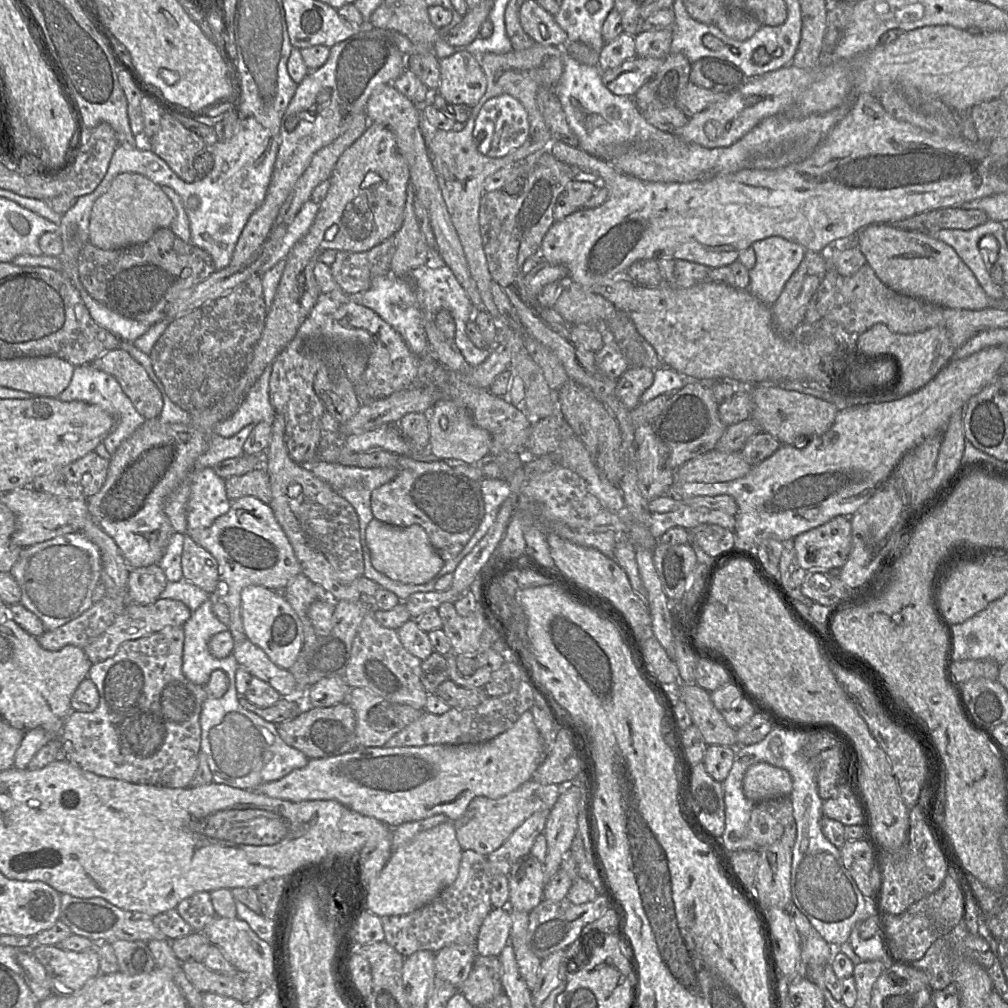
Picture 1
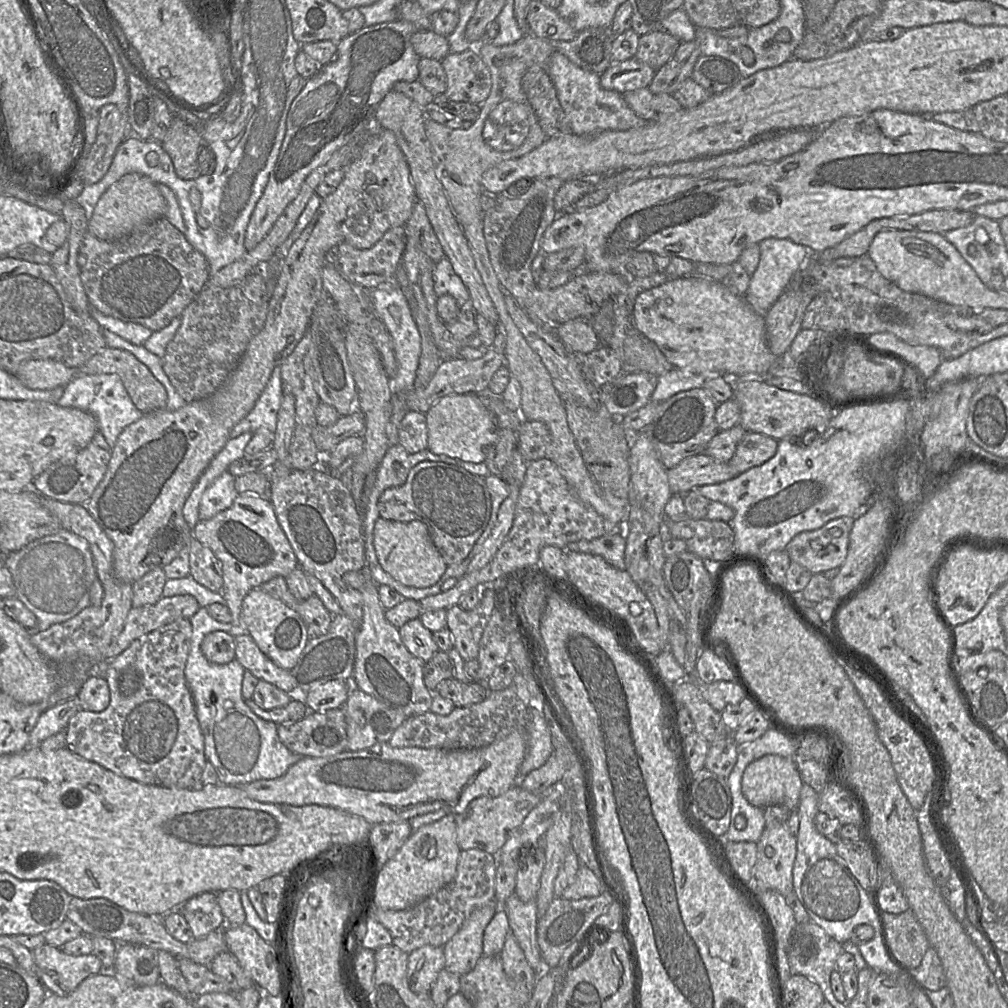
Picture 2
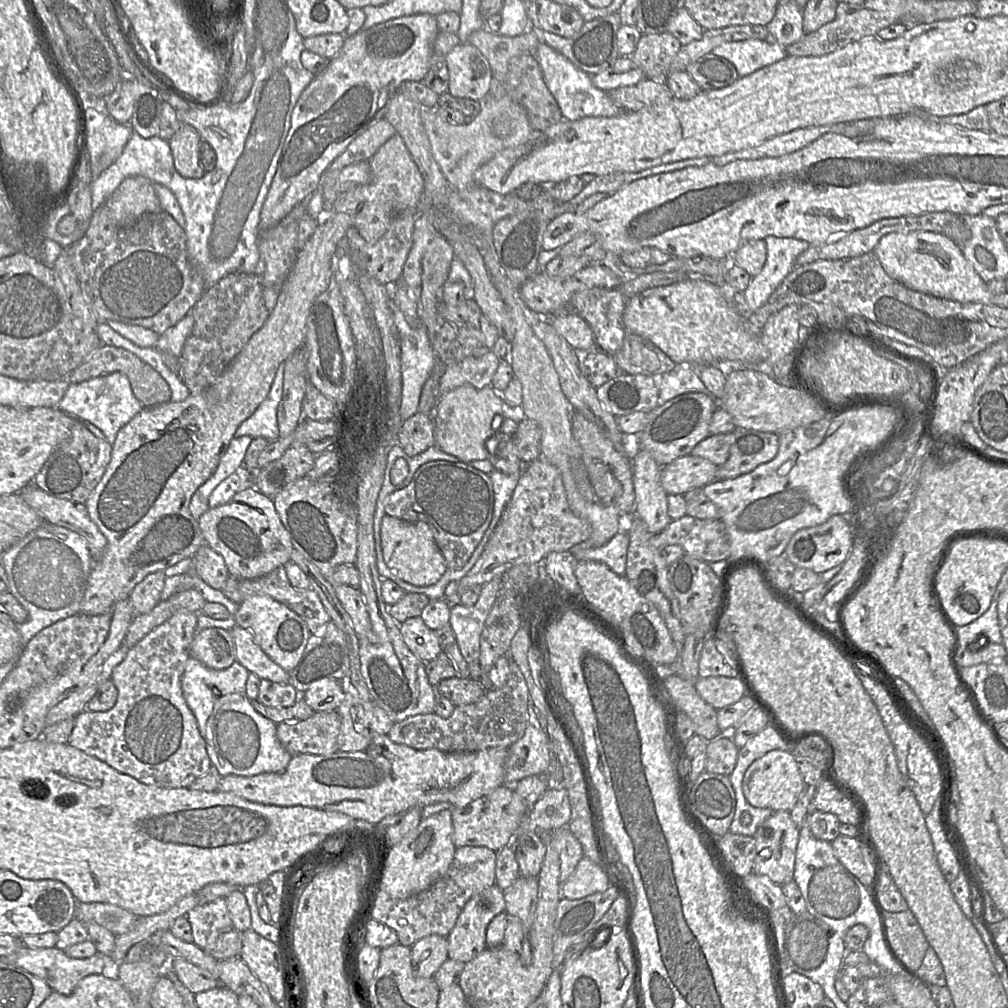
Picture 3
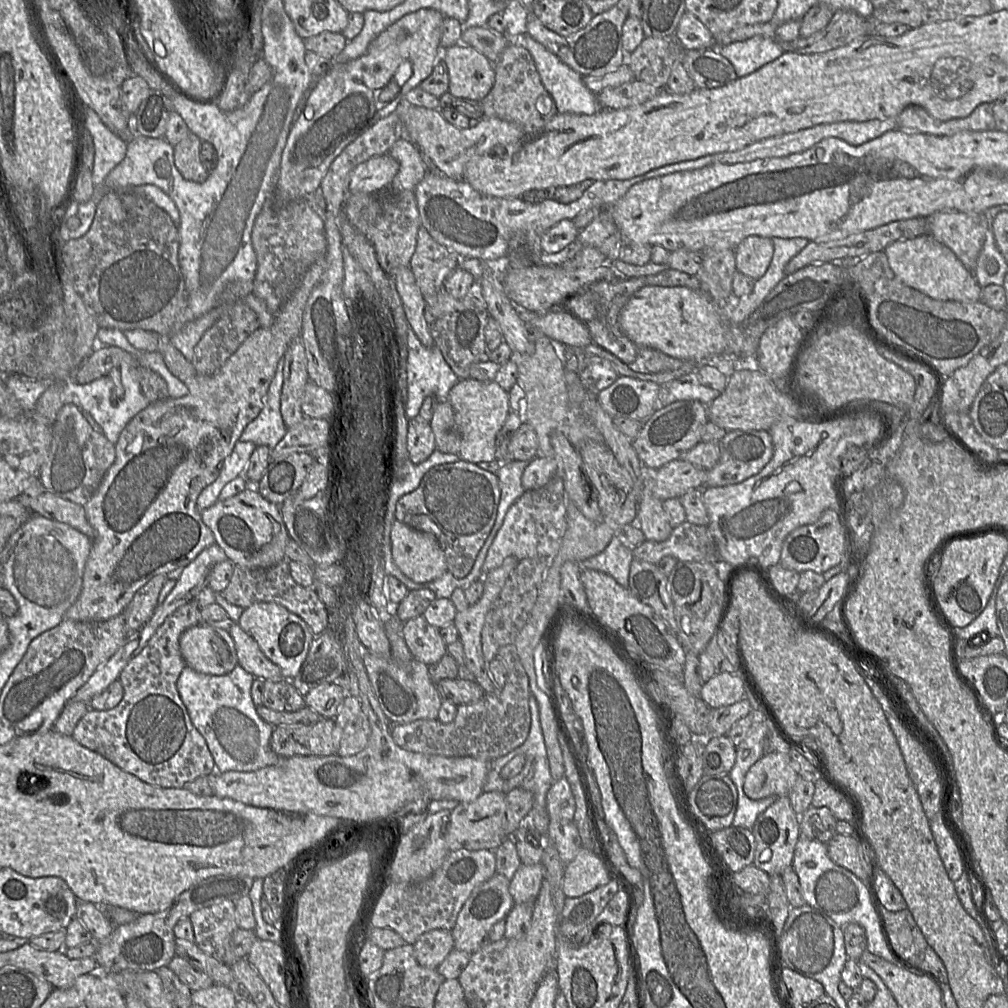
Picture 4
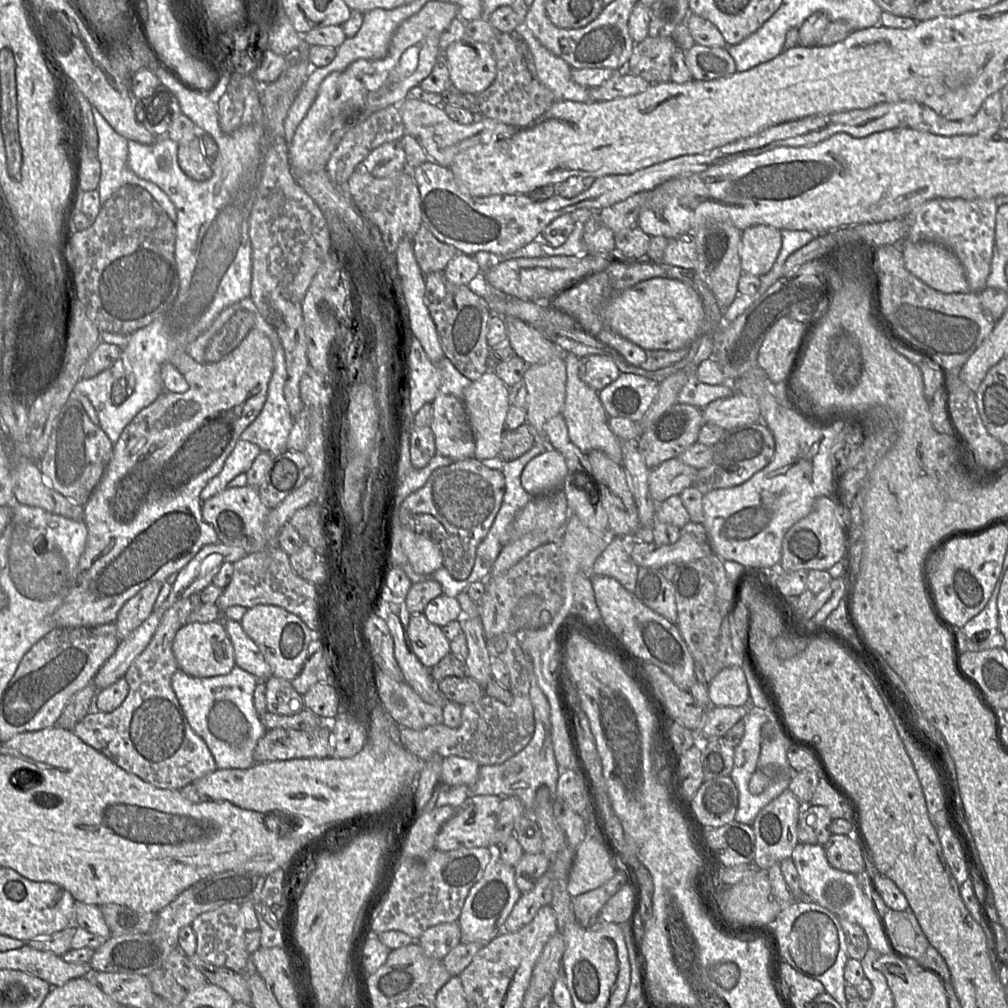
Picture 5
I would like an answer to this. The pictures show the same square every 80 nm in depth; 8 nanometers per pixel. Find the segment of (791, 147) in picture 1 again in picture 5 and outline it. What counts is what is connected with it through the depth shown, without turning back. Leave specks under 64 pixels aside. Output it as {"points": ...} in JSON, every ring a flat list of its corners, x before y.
{"points":[[524,22,517,26,516,31,527,44,538,79,553,93,556,101,591,102,588,89,573,81,572,68,560,57,546,49]]}

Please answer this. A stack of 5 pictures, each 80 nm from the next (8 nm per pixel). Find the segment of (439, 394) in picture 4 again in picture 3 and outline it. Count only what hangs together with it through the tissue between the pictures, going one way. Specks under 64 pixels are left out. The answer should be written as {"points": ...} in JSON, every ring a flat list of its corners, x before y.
{"points":[[393,298,389,299,389,307,393,312,393,319,398,329,401,342,401,377,402,392,400,416,403,420,407,420,418,412,418,406,423,386,428,379,434,365,436,364,436,354,428,338,428,334,424,325,421,323,419,327,411,326,405,319,401,309,395,304]]}

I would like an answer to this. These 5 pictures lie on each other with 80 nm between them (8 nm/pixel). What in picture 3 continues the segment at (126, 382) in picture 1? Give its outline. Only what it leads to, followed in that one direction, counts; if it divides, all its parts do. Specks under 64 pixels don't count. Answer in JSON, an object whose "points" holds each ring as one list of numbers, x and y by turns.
{"points":[[102,345,101,348,93,353,84,363,71,372,68,376,68,381,69,383,80,383,116,371,128,377,134,396,141,402,144,408,170,401,171,390,169,385,153,367,128,350,114,346]]}

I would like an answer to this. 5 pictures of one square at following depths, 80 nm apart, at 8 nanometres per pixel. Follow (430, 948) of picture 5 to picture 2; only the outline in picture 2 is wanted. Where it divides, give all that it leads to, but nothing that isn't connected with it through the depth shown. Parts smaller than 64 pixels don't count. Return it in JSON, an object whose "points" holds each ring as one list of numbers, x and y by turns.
{"points":[[422,946,408,956,407,979,415,993,430,992,439,972,445,967,443,947]]}

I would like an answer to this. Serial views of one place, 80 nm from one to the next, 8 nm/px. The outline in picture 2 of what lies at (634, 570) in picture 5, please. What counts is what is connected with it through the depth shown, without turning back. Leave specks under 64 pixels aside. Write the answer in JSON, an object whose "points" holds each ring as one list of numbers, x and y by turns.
{"points":[[624,530,607,532,592,540,580,540,570,543,566,550,599,555,619,570,625,570,626,539]]}

